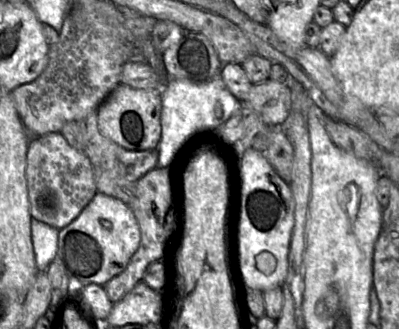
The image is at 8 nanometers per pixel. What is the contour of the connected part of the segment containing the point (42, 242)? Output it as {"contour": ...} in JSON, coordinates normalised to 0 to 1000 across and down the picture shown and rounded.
{"contour":[[[90,666],[78,669],[88,793],[98,824],[115,824],[143,775],[145,696]]]}

